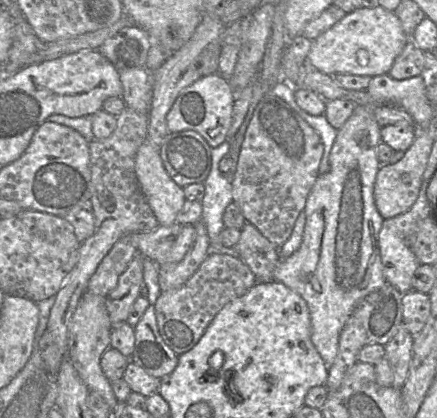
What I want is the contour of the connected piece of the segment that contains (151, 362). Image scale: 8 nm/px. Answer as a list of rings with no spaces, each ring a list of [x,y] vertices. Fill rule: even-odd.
[[[153,305],[147,308],[134,331],[135,345],[130,361],[158,380],[172,373],[179,356],[162,340]]]

